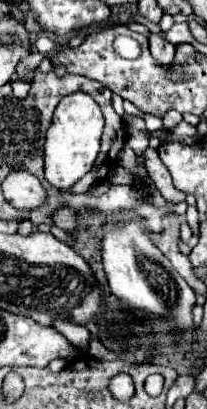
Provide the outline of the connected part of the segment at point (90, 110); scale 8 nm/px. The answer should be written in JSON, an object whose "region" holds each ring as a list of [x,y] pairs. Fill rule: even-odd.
{"region":[[[74,93],[65,96],[58,103],[52,121],[54,123],[46,133],[46,145],[44,145],[44,157],[46,157],[44,171],[50,185],[54,185],[56,189],[68,189],[92,169],[92,163],[98,157],[104,117],[92,97],[88,97],[86,93]]]}

